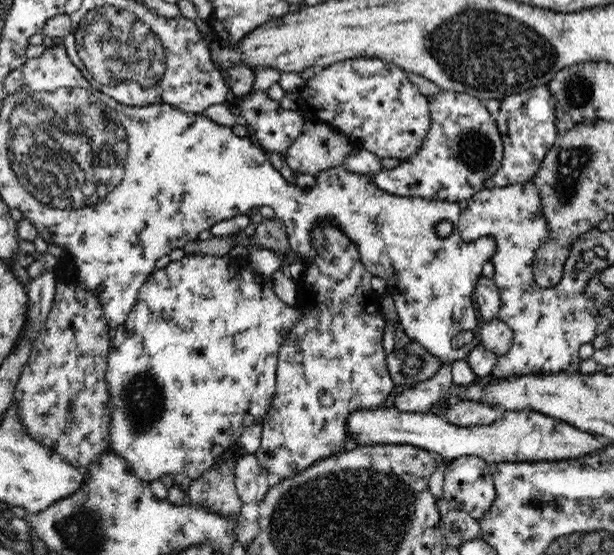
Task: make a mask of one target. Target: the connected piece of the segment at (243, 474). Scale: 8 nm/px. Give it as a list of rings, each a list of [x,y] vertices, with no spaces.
[[[247,454],[235,465],[235,489],[246,504],[259,503],[268,492],[268,474],[255,455]]]

